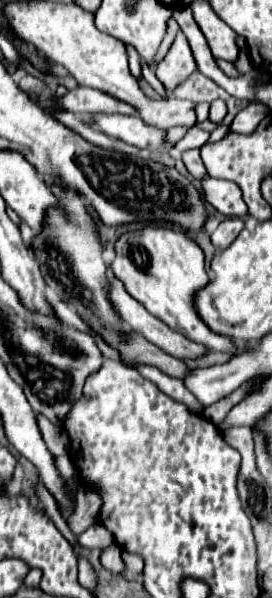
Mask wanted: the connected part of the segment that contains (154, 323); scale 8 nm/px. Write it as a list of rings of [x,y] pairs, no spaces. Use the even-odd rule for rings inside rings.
[[[109,272],[109,300],[111,300],[111,306],[115,308],[117,316],[123,320],[123,324],[127,324],[129,328],[133,328],[135,332],[145,336],[149,342],[153,342],[167,354],[171,354],[175,358],[197,358],[207,352],[205,346],[195,344],[193,340],[185,338],[179,332],[173,332],[167,324],[163,324],[163,320],[159,320],[157,316],[151,316],[143,308],[143,304],[139,304],[123,288],[123,284],[119,284],[119,280],[115,280],[115,276],[111,272]]]

